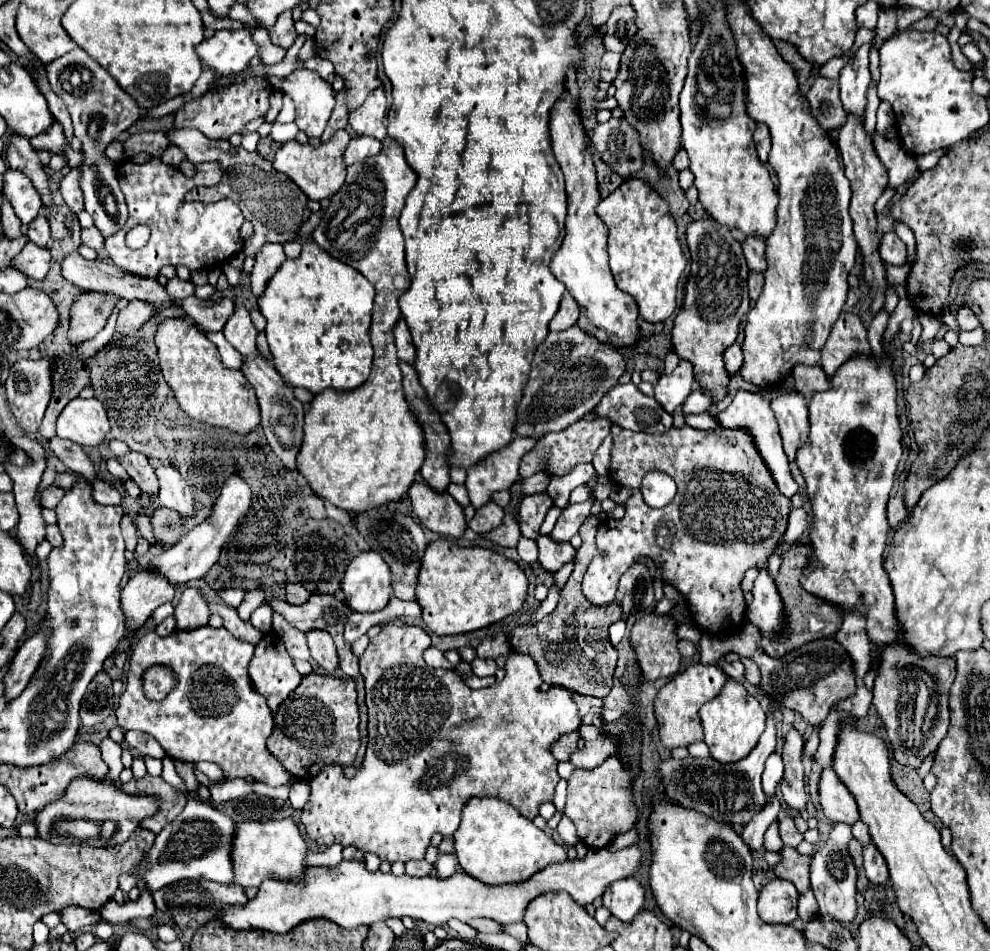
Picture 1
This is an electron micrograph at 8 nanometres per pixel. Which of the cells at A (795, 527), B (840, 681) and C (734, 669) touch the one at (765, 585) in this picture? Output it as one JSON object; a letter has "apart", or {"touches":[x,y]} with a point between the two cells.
{"A":"apart","B":{"touches":[756,629]},"C":"apart"}

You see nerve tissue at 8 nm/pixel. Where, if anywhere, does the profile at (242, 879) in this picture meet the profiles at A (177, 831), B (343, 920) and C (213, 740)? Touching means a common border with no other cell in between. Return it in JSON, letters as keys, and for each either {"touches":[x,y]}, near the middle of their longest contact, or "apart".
{"A":{"touches":[230,854]},"B":{"touches":[283,881]},"C":"apart"}

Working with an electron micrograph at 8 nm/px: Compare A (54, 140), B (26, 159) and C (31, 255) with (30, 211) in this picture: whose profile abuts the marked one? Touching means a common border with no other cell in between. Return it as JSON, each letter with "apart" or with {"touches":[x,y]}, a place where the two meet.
{"A":"apart","B":{"touches":[31,182]},"C":"apart"}

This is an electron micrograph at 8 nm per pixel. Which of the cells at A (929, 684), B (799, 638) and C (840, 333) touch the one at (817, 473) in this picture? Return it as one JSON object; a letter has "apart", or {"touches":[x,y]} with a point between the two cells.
{"A":{"touches":[888,643]},"B":{"touches":[814,594]},"C":{"touches":[848,360]}}

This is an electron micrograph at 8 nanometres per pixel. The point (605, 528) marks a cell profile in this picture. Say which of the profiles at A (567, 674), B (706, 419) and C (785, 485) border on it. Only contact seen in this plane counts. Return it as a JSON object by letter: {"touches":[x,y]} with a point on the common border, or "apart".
{"A":{"touches":[589,600]},"B":{"touches":[695,428]},"C":{"touches":[762,460]}}

